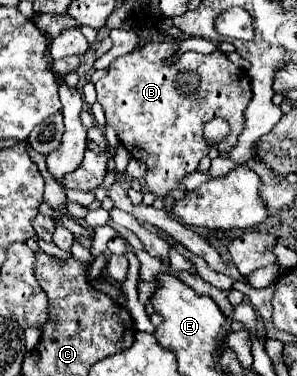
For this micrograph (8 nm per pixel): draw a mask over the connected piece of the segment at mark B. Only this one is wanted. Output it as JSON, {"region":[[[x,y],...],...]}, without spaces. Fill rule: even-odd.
{"region":[[[177,40],[145,42],[127,56],[115,58],[107,76],[95,82],[97,102],[107,114],[107,126],[115,128],[121,144],[135,160],[149,166],[145,182],[149,192],[157,196],[175,190],[177,182],[195,172],[201,158],[208,155],[203,126],[211,118],[227,120],[233,130],[233,138],[221,140],[218,149],[229,152],[235,146],[243,128],[243,110],[253,98],[249,76],[221,52],[185,52],[177,64],[165,66],[165,56],[173,56],[177,48]]]}

